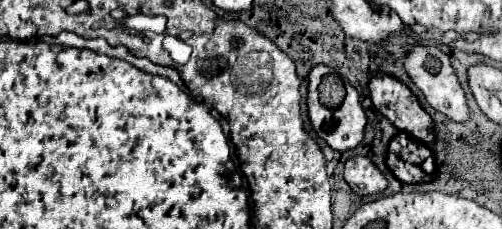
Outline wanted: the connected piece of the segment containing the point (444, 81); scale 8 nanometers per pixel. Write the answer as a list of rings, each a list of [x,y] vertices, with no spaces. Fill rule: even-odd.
[[[413,45],[411,51],[407,51],[405,55],[405,71],[411,77],[411,81],[423,91],[427,103],[437,109],[439,113],[447,115],[449,119],[461,123],[465,119],[469,119],[469,107],[465,101],[465,93],[459,85],[459,79],[453,71],[453,65],[449,61],[449,55],[443,53],[439,47],[431,47],[431,45]]]

